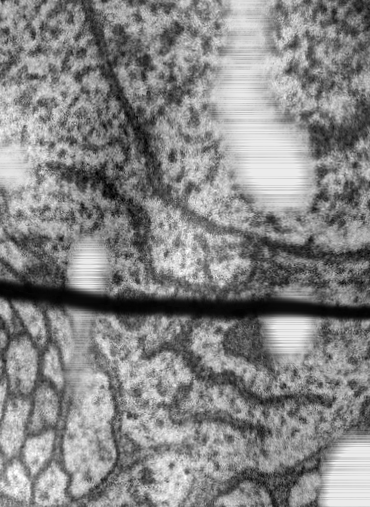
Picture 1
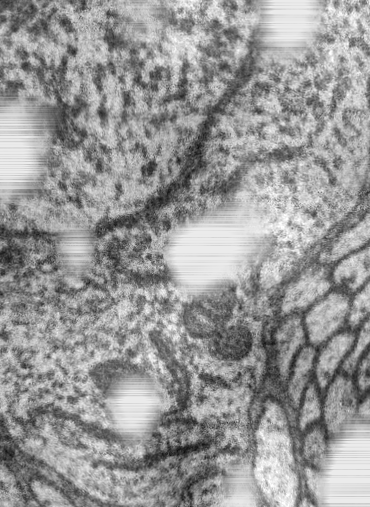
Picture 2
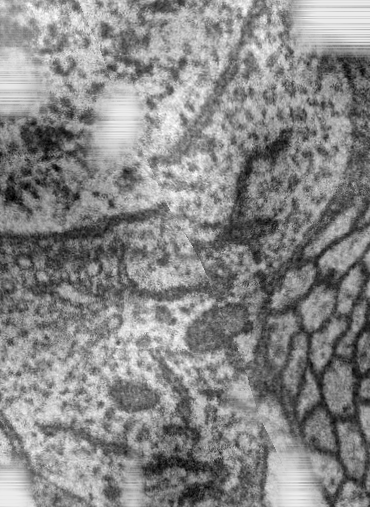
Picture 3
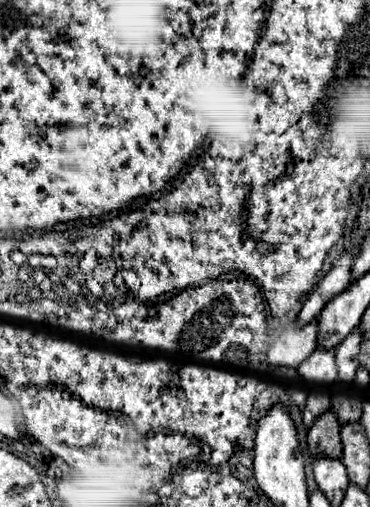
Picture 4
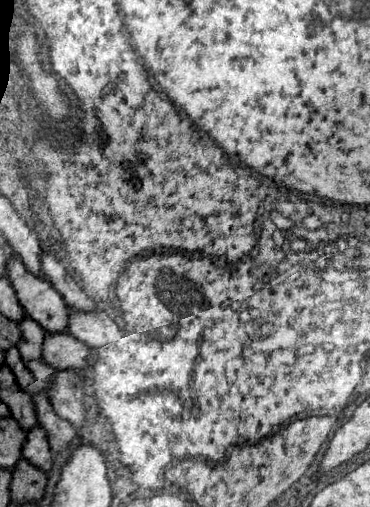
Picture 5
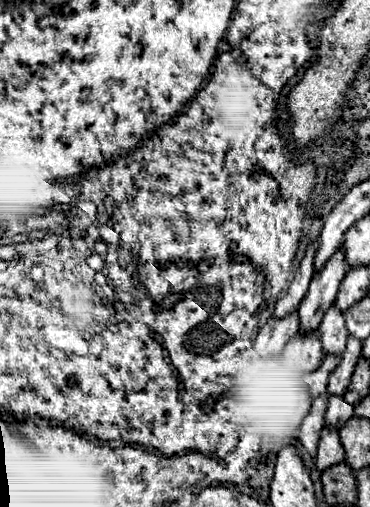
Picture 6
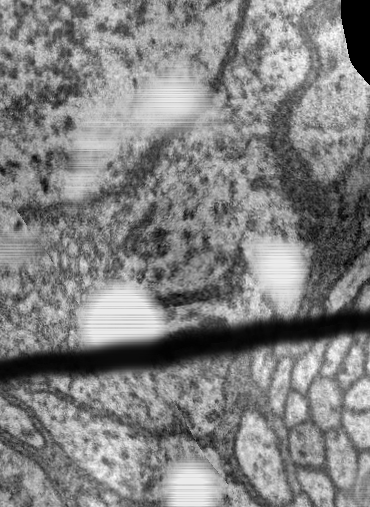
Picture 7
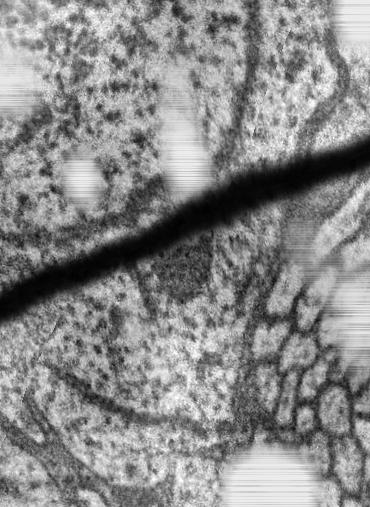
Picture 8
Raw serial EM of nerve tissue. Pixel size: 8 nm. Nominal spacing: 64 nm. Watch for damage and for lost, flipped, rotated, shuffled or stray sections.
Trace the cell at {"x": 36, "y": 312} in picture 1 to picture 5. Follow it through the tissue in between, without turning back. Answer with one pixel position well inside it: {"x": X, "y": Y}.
{"x": 21, "y": 408}

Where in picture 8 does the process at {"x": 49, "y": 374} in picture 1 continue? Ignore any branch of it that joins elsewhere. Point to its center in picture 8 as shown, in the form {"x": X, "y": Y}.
{"x": 306, "y": 423}

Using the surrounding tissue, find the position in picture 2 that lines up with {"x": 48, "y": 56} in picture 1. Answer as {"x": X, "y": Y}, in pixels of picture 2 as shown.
{"x": 322, "y": 44}

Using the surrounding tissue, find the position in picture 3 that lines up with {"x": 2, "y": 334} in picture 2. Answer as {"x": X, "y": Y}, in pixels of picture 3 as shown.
{"x": 9, "y": 351}

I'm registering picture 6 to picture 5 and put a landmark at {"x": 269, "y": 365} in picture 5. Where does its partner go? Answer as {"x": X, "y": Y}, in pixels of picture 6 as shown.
{"x": 89, "y": 371}

